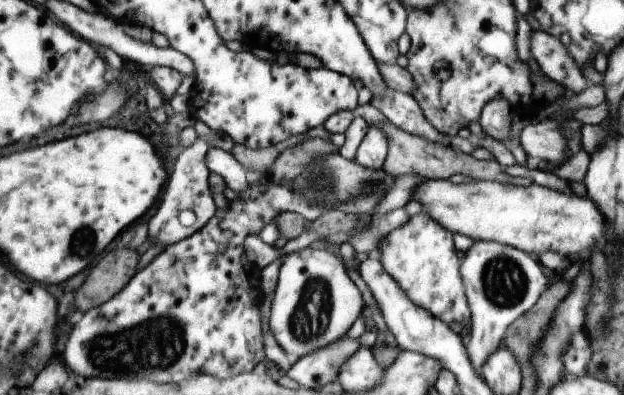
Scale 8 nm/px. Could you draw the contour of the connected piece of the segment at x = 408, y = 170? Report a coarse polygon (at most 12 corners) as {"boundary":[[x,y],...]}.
{"boundary":[[376,127],[387,136],[380,170],[448,179],[505,183],[495,158],[475,159],[449,145],[399,130]]}

